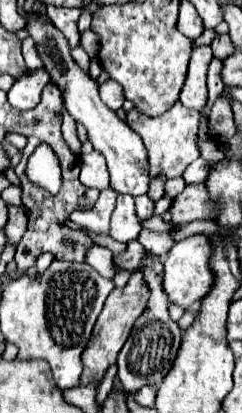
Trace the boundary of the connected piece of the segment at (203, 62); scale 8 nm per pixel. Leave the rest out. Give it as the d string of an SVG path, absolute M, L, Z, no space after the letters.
M210 46L194 48L192 58L190 58L190 66L188 66L188 74L186 74L186 82L184 82L182 92L180 92L180 102L186 108L202 110L202 106L204 106L204 102L208 98L206 70L208 70L210 60L212 60Z

